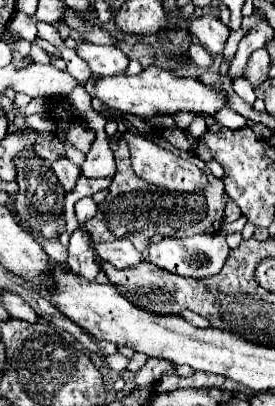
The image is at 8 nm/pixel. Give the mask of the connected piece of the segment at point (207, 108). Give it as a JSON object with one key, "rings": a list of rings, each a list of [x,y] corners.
{"rings":[[[147,68],[139,76],[105,76],[105,78],[93,78],[85,82],[85,90],[89,96],[97,96],[105,106],[129,112],[137,116],[157,116],[159,112],[179,112],[179,110],[191,110],[191,112],[215,112],[225,104],[223,94],[193,80],[193,78],[179,78],[169,70],[163,68]]]}

